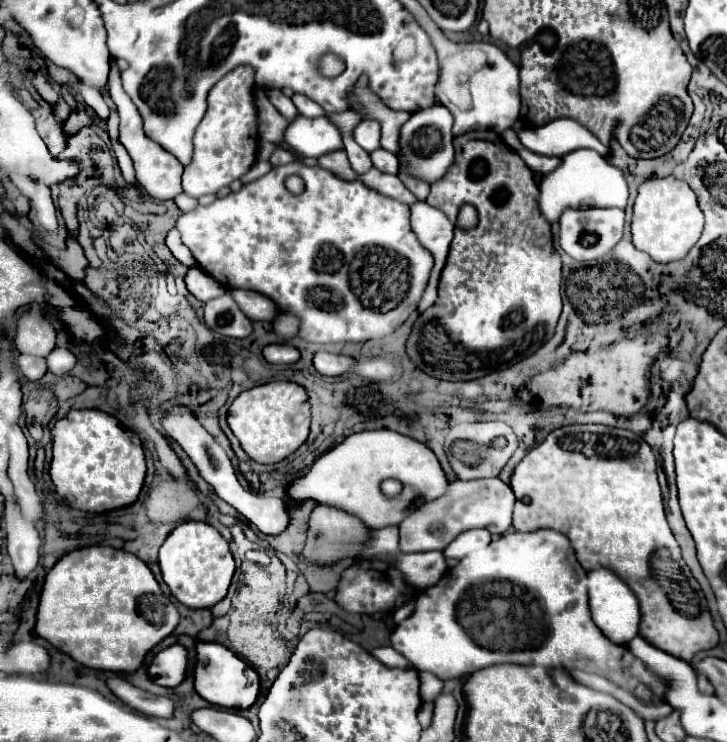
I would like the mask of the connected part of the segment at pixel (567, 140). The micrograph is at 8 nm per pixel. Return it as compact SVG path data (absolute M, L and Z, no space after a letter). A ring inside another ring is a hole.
M558 118L556 122L548 122L546 126L522 130L518 132L518 138L528 150L534 150L542 156L562 158L564 154L578 148L592 148L602 156L610 152L610 148L604 146L588 128L570 118Z

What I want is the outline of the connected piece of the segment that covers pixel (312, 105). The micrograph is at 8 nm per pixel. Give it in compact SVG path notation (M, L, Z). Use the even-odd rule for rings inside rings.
M294 94L294 96L292 96L292 102L296 104L298 112L300 112L302 116L306 116L306 118L318 118L318 116L324 114L322 106L318 106L314 100L310 100L310 98L304 96L304 94Z

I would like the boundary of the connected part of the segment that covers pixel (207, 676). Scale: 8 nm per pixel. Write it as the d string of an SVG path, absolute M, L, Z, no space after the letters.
M196 642L196 666L194 666L194 688L210 704L222 708L244 710L250 708L258 696L258 674L242 662L232 650L218 642Z

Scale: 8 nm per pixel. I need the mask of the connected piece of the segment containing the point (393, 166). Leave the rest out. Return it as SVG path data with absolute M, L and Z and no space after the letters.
M378 148L378 150L374 150L374 152L370 154L370 158L372 158L374 168L378 168L380 172L398 174L398 158L396 158L392 152Z

